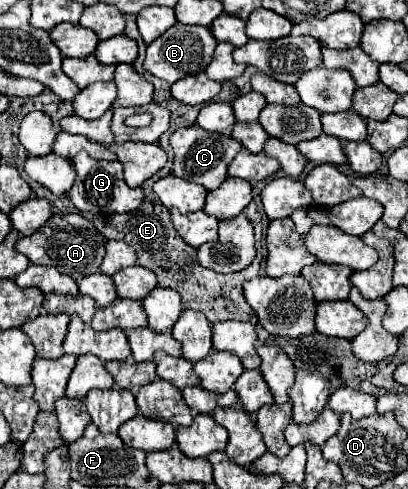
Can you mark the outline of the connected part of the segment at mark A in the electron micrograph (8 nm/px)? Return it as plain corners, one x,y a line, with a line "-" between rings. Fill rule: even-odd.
54,214
38,232
32,236
24,236
18,240
16,250
28,256
32,264
54,266
58,272
72,276
80,282
84,276
100,272
100,264
104,258
104,236
94,228
90,220
80,214

